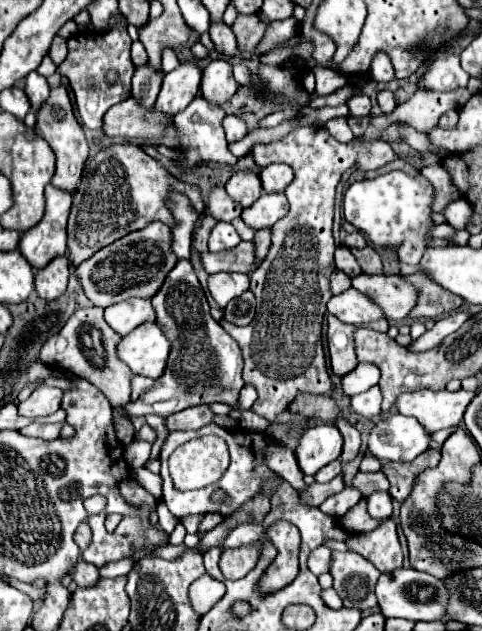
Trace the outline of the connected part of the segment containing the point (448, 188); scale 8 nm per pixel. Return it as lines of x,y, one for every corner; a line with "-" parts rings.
442,166
422,168
420,174
434,186
434,204
432,204
432,210
434,210
436,214
442,214
442,210
446,208
448,202
460,198
458,190
454,188
454,184
452,184
452,180
450,180
450,174
444,172

